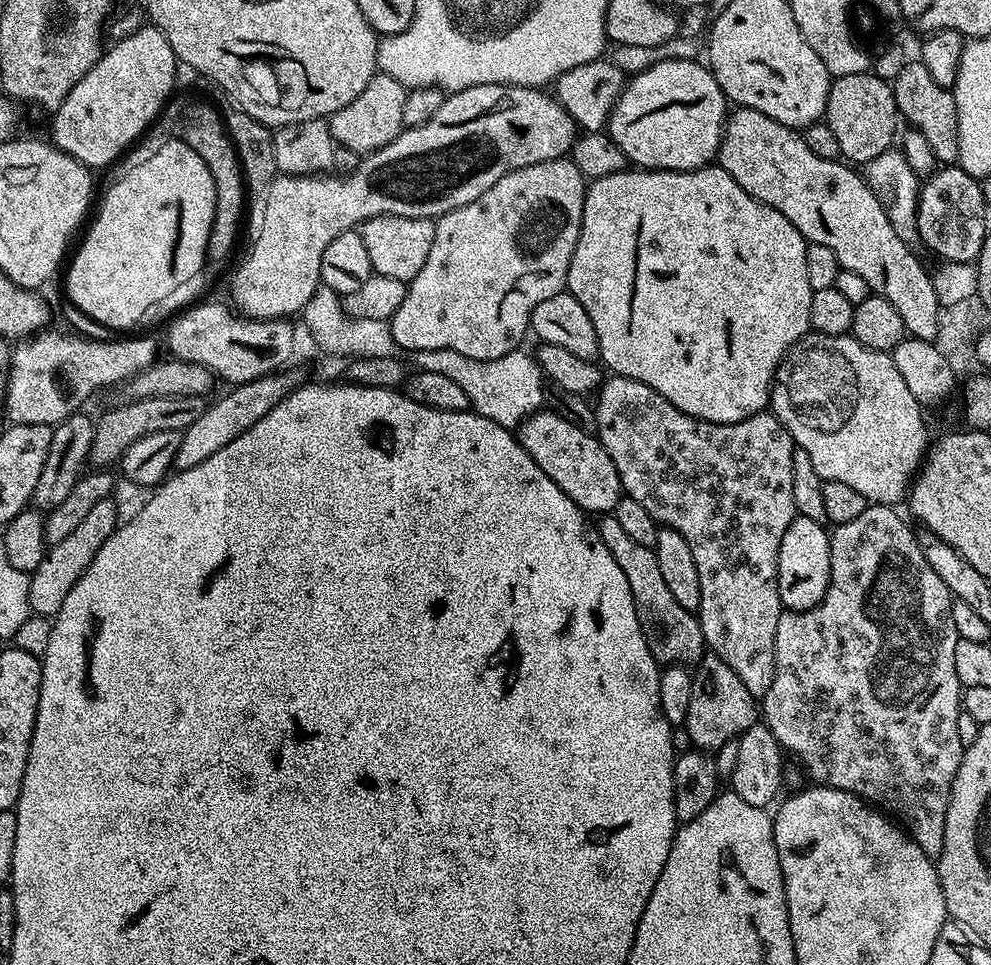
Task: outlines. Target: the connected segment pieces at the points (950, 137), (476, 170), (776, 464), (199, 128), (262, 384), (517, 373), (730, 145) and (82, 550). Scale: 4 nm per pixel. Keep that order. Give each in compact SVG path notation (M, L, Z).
M908 62L904 65L904 69L897 74L896 78L891 81L892 93L896 99L896 110L901 117L904 116L909 121L911 127L917 128L926 138L926 142L930 142L930 147L934 149L937 161L944 166L952 166L960 159L958 154L958 114L956 113L956 97L951 91L942 86L938 86L938 82L934 82L934 77L930 75L930 70L926 70L926 66L919 62Z
M483 84L445 95L442 106L430 122L405 128L386 146L360 156L353 172L317 174L314 176L277 175L269 196L264 233L252 260L232 275L232 300L237 313L249 320L278 320L303 313L306 302L321 287L322 253L340 232L365 224L375 216L427 216L439 218L466 202L474 202L478 194L486 194L498 178L522 166L550 162L567 157L578 135L576 123L556 101L555 95L540 88L523 88L517 84Z
M615 374L609 375L600 385L596 398L597 400L594 400L596 413L594 435L606 450L606 454L610 454L610 462L614 462L614 466L618 470L623 495L634 498L634 502L640 503L657 524L678 530L678 534L682 534L682 538L686 538L686 542L694 554L694 566L698 566L698 582L702 586L702 602L698 609L698 619L707 651L711 655L722 658L722 662L726 662L726 666L730 666L730 670L734 670L734 674L738 674L738 678L742 678L742 686L746 686L746 690L750 690L752 696L762 698L766 694L766 690L770 690L770 682L774 682L774 638L778 634L778 618L782 611L776 581L778 578L778 550L782 546L782 534L786 534L786 526L790 526L792 519L798 515L794 506L794 454L797 447L792 442L791 434L788 433L782 421L768 410L733 424L715 424L699 420L678 410L678 406L666 402L666 398L662 398L662 394L658 394L658 390L650 390L650 386L646 386L634 378Z
M179 94L173 95L165 104L163 112L158 117L158 125L171 139L186 142L202 162L206 162L206 170L210 170L210 178L214 178L214 222L210 230L208 243L209 269L220 272L228 255L235 253L238 241L242 236L242 225L246 220L246 185L244 171L240 165L240 156L236 153L234 142L228 137L228 128L219 107L207 104L204 100L187 100Z
M277 370L268 376L254 378L254 382L229 387L225 396L218 397L213 404L211 401L205 407L204 412L198 414L198 418L194 418L192 425L180 432L178 452L174 454L172 463L173 469L181 472L190 470L190 466L198 466L198 462L206 462L206 458L210 458L210 454L222 450L222 446L234 442L234 438L238 438L238 434L250 430L250 426L254 426L254 422L266 418L266 414L270 414L270 410L274 406L278 406L278 402L285 400L302 383L302 377L298 373L288 371Z
M422 350L415 353L414 360L417 369L434 370L434 374L446 374L446 378L451 378L465 391L471 411L512 430L541 411L546 400L546 377L540 361L531 351L524 351L517 350L493 360L475 360L458 354L458 350Z
M737 107L729 111L724 121L724 133L720 139L718 164L758 202L778 210L782 218L790 218L790 222L804 236L809 244L830 246L838 258L841 268L854 270L861 276L866 286L875 295L886 298L898 314L902 314L904 331L909 337L935 341L939 334L939 316L941 311L938 294L934 294L934 282L929 269L920 265L913 249L898 234L894 234L894 226L886 214L884 204L870 190L863 175L855 167L840 160L823 160L806 146L803 135L797 129L787 128L782 122L774 122L766 114L753 108Z
M109 498L102 502L94 502L90 514L86 514L86 519L71 534L66 534L66 538L62 538L62 542L51 545L45 551L42 562L38 562L38 570L31 572L28 578L30 582L28 601L35 615L52 618L55 617L58 610L62 610L62 602L66 602L70 590L74 590L74 582L78 582L78 578L82 578L82 574L86 574L86 566L90 566L90 562L94 562L98 550L102 550L106 538L110 538L110 534L114 534L114 530L118 526L114 501L115 499Z

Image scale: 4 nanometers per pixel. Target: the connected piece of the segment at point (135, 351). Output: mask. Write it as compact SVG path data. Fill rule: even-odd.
M41 330L21 339L11 349L8 361L8 389L2 402L4 412L12 424L61 424L67 416L81 411L84 400L88 400L99 388L107 384L121 385L134 374L146 370L158 359L156 344L148 336L132 336L129 340L87 340L84 336L71 336L68 332Z

